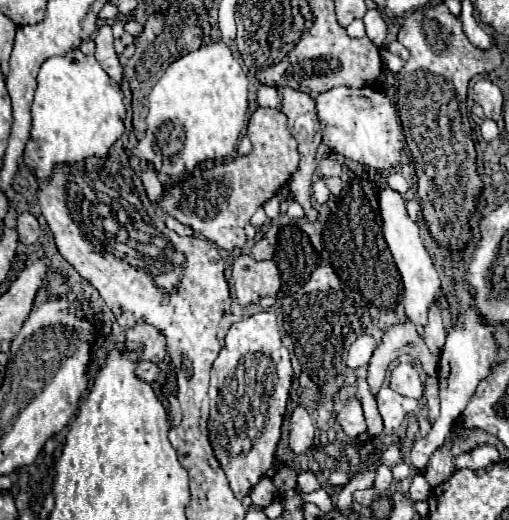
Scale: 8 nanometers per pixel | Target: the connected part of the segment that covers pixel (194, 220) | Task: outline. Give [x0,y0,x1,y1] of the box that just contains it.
[156,107,300,253]

